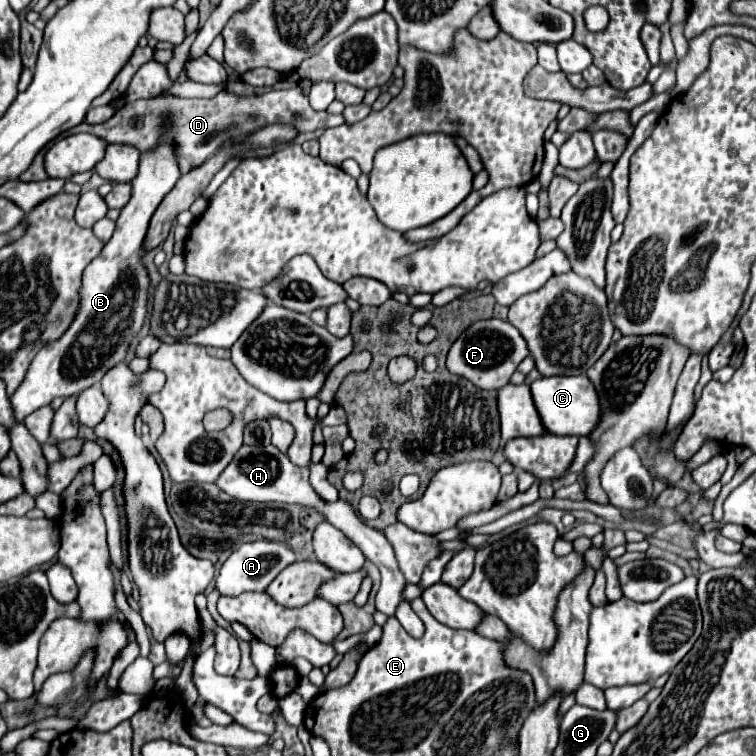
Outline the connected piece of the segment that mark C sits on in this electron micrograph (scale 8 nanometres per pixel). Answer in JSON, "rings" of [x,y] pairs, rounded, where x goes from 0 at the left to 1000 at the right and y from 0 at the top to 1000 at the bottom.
{"rings":[[[775,495],[765,497],[722,497],[704,511],[704,526],[720,556],[720,563],[738,577],[778,577],[791,563],[796,542],[791,519]]]}

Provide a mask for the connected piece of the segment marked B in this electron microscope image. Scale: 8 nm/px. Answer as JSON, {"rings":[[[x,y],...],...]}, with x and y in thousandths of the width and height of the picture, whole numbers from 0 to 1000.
{"rings":[[[212,193],[206,201],[196,201],[196,206],[185,209],[183,233],[175,238],[175,262],[153,291],[151,312],[111,357],[108,378],[103,384],[103,413],[95,429],[77,450],[53,460],[42,476],[37,497],[13,526],[19,550],[24,556],[32,556],[37,548],[66,534],[77,524],[90,526],[106,521],[108,516],[132,505],[146,487],[164,479],[172,452],[188,437],[196,415],[198,365],[190,352],[190,320],[198,288],[217,259],[230,249],[235,235],[238,228],[222,196],[217,198],[217,193]]]}

